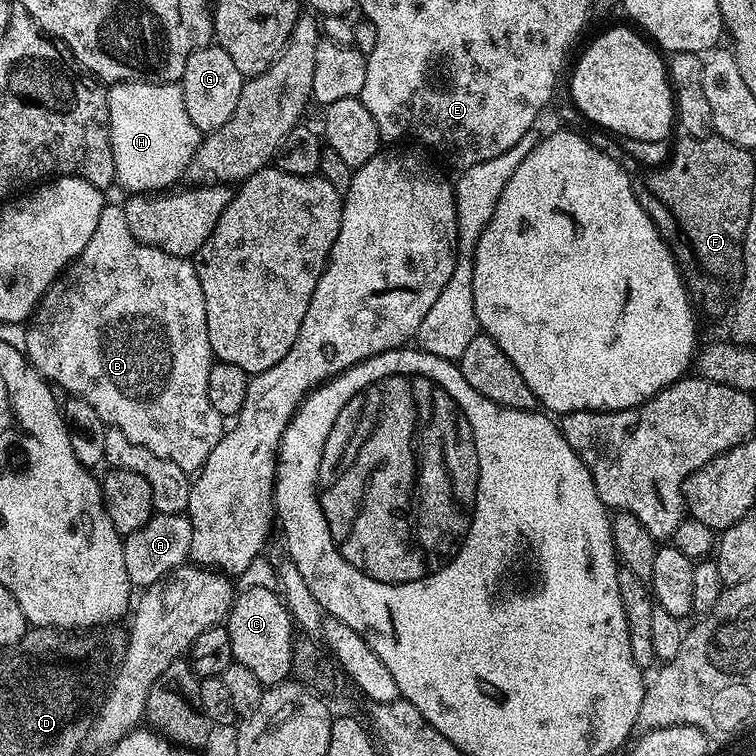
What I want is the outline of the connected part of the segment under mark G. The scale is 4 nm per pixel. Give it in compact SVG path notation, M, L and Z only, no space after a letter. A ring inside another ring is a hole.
M215 42L207 48L194 50L194 54L186 58L184 77L178 83L186 102L186 114L190 114L190 122L194 122L199 132L207 134L230 122L230 114L234 114L234 106L238 106L245 79L238 66L234 66L230 54Z

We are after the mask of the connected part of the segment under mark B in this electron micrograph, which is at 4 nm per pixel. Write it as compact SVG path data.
M105 203L102 214L98 218L98 226L94 226L94 234L90 234L90 242L86 242L86 250L77 256L63 272L57 276L56 281L44 292L36 311L32 313L26 324L26 353L28 363L53 385L62 387L72 396L80 396L102 418L102 422L109 428L122 430L130 442L138 446L146 446L150 454L158 454L158 458L166 458L189 474L199 473L204 467L206 458L210 458L210 450L218 446L226 431L225 417L210 406L210 394L206 394L206 381L210 379L210 370L214 363L210 334L206 334L206 298L202 298L202 282L198 282L198 274L194 270L191 259L174 254L166 254L154 246L137 244L126 226L126 214L119 203Z

